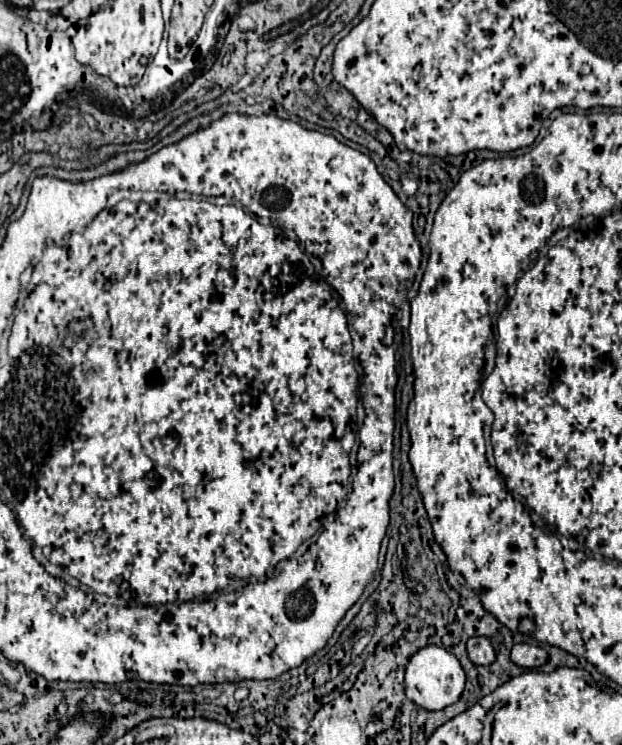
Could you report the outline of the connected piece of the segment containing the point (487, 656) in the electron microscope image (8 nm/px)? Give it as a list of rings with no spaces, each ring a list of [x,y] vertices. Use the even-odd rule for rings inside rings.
[[[470,637],[466,643],[466,649],[474,665],[490,665],[496,659],[492,643],[486,637]]]

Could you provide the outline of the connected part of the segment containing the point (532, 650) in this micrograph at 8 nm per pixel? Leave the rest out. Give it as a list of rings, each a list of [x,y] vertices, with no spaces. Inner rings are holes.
[[[528,643],[514,645],[510,657],[518,667],[526,667],[526,669],[536,669],[548,661],[548,653],[542,647],[528,645]]]

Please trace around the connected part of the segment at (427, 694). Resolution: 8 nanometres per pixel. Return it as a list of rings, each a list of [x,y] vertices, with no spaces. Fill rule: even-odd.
[[[426,645],[408,659],[406,677],[404,677],[406,697],[422,709],[438,711],[438,709],[444,709],[452,703],[456,703],[464,691],[464,683],[466,683],[466,675],[464,675],[460,661],[456,659],[456,655],[452,655],[450,651],[446,651],[438,645]]]

